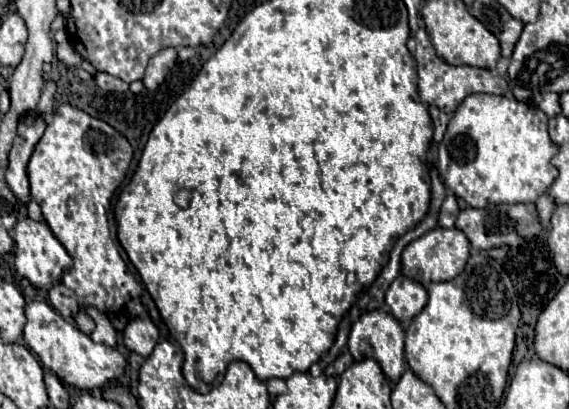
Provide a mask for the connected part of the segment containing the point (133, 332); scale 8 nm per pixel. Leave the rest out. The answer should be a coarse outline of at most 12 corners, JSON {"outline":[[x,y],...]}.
{"outline":[[134,319],[124,329],[124,345],[152,355],[158,329],[152,321]]}

